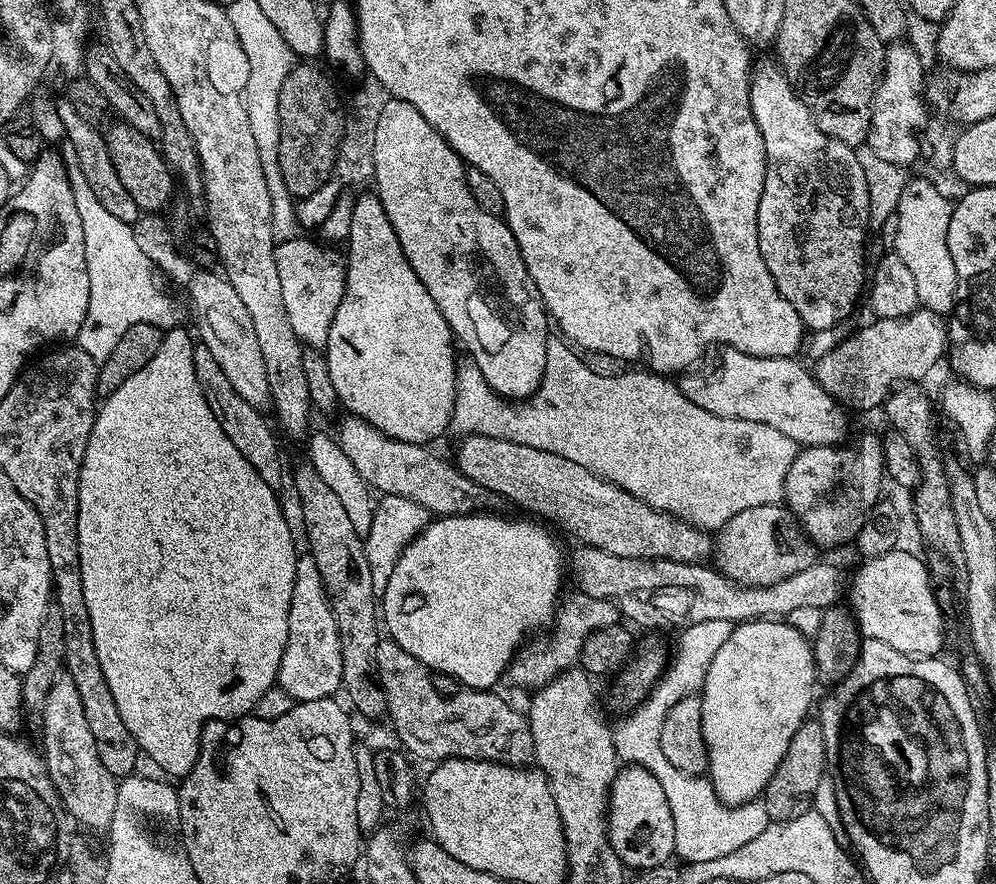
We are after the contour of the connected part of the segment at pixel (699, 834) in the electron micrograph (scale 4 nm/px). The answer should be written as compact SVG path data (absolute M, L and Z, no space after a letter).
M702 622L683 629L679 633L676 653L671 653L670 663L665 667L660 681L652 687L645 700L641 700L637 707L625 715L628 717L620 725L615 725L612 733L617 757L625 765L650 770L650 774L654 774L662 786L666 802L670 802L670 814L674 814L675 855L681 856L684 864L723 858L725 854L739 850L746 846L746 842L758 838L758 834L762 834L766 827L763 803L724 804L707 775L687 776L671 765L666 754L662 754L662 726L666 723L666 714L670 714L670 706L674 706L674 702L682 702L682 698L697 695L703 689L706 670L710 670L714 654L718 654L722 642L730 638L733 627L732 622Z

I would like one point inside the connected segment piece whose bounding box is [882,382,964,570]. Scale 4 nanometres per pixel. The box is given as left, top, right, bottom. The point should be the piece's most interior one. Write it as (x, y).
(908, 409)

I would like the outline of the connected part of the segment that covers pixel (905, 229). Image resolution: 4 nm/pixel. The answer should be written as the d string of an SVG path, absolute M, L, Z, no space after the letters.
M912 178L902 190L894 217L894 251L898 258L902 258L902 262L906 262L910 274L914 274L920 304L937 314L951 313L952 305L956 302L954 258L950 258L948 249L948 227L953 207L953 201L948 201L930 181Z

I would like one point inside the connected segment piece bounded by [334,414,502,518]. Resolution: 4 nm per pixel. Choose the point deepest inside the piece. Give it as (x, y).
(412, 471)

